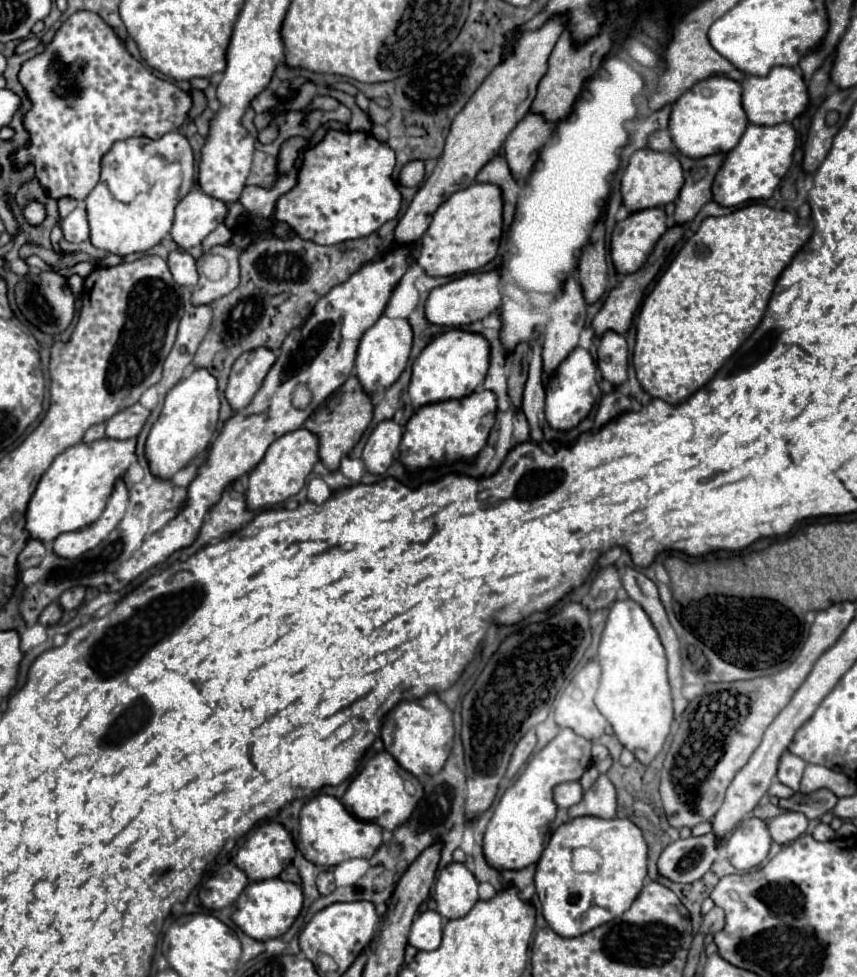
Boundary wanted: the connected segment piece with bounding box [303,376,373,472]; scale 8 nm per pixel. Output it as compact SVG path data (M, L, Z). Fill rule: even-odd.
M351 376L335 394L331 394L323 404L319 404L313 414L307 418L303 428L313 432L319 440L319 460L321 464L335 472L339 468L339 462L345 454L353 450L353 446L361 440L363 432L367 430L373 416L373 404L367 394L363 394L363 388L359 382L355 382L355 376Z

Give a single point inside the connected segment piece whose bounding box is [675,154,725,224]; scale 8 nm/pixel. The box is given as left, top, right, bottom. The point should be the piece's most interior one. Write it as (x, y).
(696, 191)

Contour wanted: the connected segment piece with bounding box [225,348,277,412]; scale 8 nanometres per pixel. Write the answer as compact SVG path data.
M263 348L249 350L247 354L243 354L243 358L237 358L225 390L225 398L235 412L243 410L251 402L251 398L263 384L267 370L275 364L275 358L277 356L271 350Z

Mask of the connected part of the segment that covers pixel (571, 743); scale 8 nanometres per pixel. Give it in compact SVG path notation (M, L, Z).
M563 728L543 750L539 750L519 774L513 786L501 796L493 818L487 824L483 854L487 862L497 870L521 870L539 860L545 850L551 820L557 816L557 804L553 800L553 788L563 782L581 780L583 772L591 766L593 742Z

